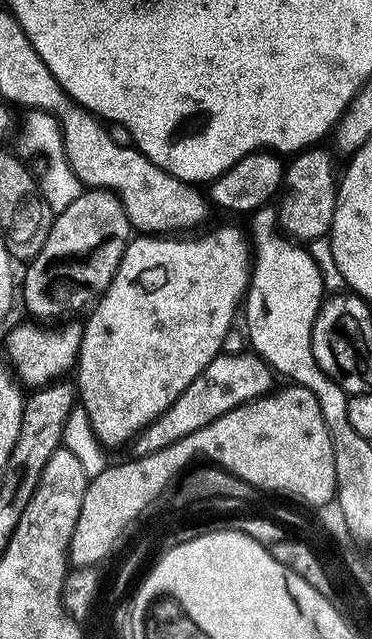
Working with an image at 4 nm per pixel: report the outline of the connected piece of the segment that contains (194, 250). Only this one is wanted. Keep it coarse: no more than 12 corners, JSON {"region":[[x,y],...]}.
{"region":[[250,235],[134,237],[84,323],[110,451],[226,349]]}

